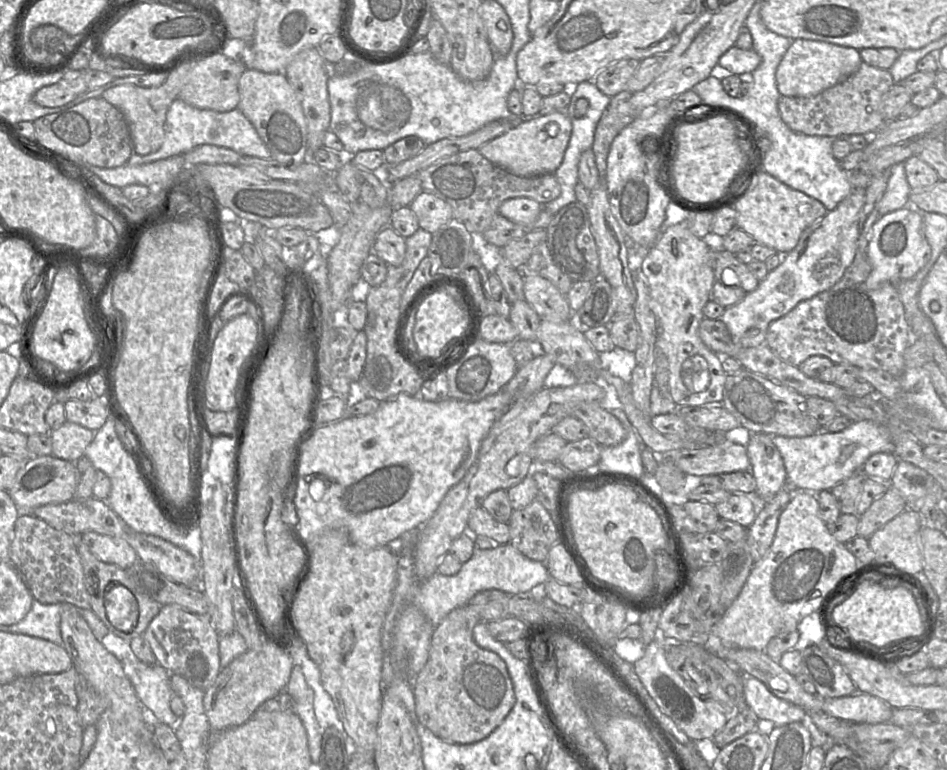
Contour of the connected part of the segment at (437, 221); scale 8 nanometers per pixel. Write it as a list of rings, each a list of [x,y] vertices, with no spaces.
[[[422,191],[409,205],[415,214],[419,227],[434,234],[453,219],[451,206],[437,196]]]

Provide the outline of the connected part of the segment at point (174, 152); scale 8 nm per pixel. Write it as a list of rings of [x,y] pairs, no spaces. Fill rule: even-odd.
[[[177,97],[168,108],[164,131],[164,142],[158,151],[148,155],[138,155],[133,152],[127,164],[142,165],[169,157],[184,155],[196,146],[203,144],[229,148],[241,156],[271,158],[270,150],[260,138],[255,127],[238,108],[226,112],[200,109],[187,104]]]

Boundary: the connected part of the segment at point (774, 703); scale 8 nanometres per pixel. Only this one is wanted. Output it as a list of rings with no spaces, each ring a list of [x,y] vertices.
[[[743,676],[742,685],[744,701],[758,719],[771,721],[775,726],[807,721],[802,708],[776,697],[758,679]]]

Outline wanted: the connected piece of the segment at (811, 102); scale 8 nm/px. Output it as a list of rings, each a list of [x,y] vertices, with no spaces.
[[[862,61],[859,68],[842,82],[810,97],[780,95],[777,107],[782,120],[794,132],[817,136],[851,136],[856,134],[869,137],[886,122],[880,114],[882,96],[895,84],[889,70],[871,66]]]

